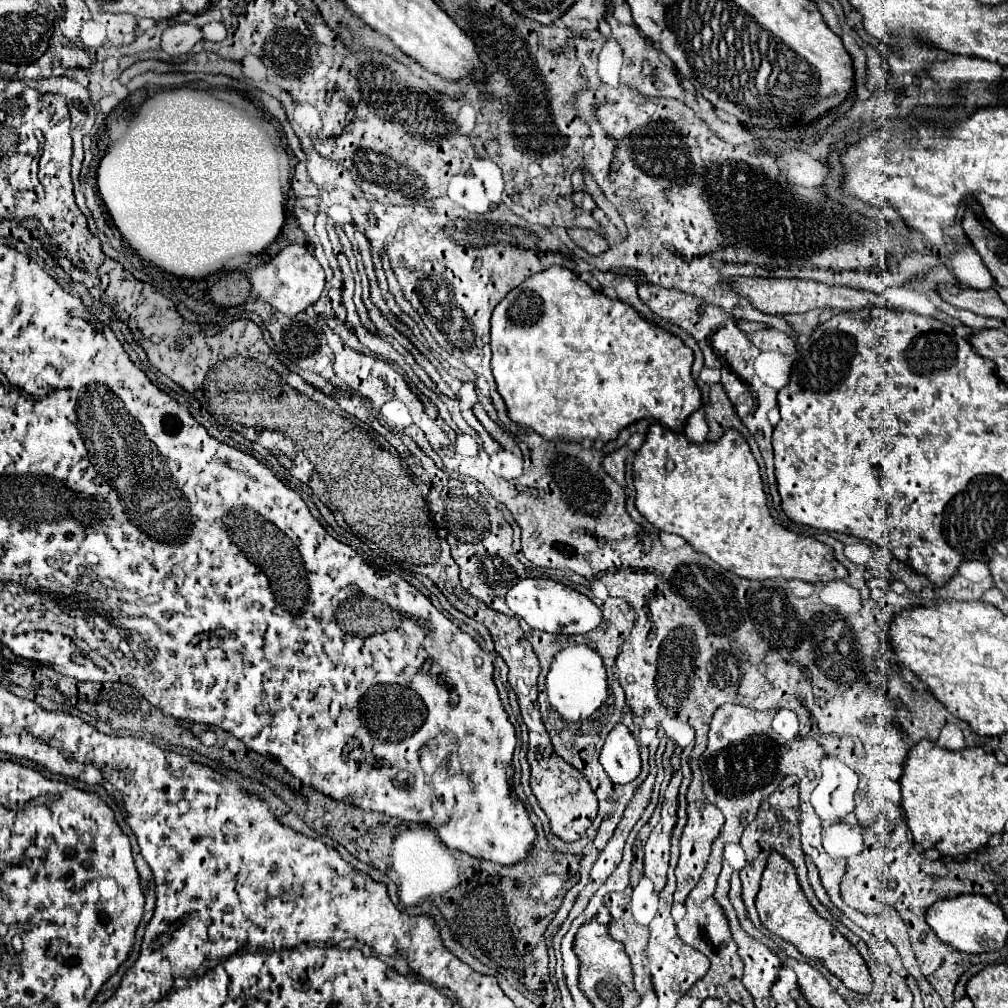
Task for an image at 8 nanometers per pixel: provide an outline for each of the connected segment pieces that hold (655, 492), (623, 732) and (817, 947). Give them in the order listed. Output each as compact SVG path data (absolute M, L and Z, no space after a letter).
M652 424L646 432L642 448L636 452L632 474L636 488L636 508L654 528L682 536L698 552L710 556L722 568L742 578L764 580L782 576L814 584L848 576L846 568L836 562L830 546L814 538L806 538L792 530L786 530L772 520L764 500L764 486L758 472L758 464L750 452L748 442L738 430L726 430L724 436L714 444L694 444L680 432L662 428L662 424Z
M618 724L608 734L600 762L608 774L608 778L616 784L628 784L638 778L642 764L640 764L640 748L636 738L624 724Z
M776 852L770 854L768 858L768 864L762 876L762 886L756 896L756 908L758 908L762 924L770 932L780 936L782 940L794 944L802 956L810 960L820 960L836 978L844 982L844 986L850 986L850 990L858 994L872 992L872 978L870 978L864 958L838 930L834 930L834 926L828 920L820 918L816 910L812 910L810 902L804 898L804 892L796 880L792 862L784 860Z

